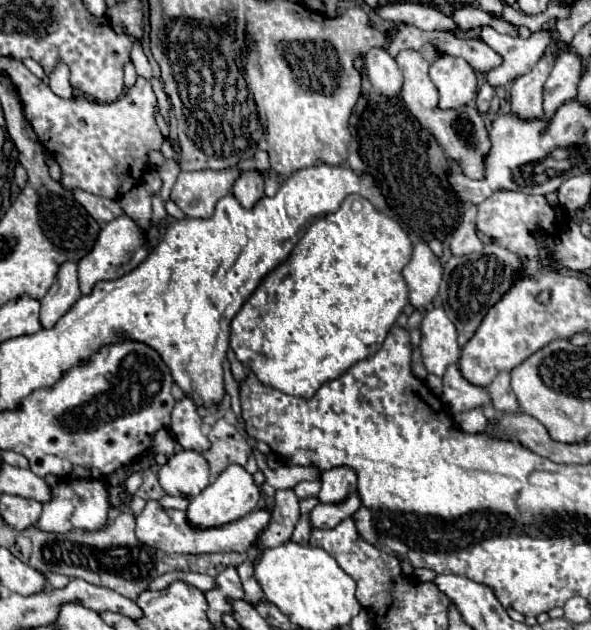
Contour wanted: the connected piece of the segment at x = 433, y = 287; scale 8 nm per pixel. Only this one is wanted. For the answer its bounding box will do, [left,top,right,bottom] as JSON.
[403,241,443,309]

